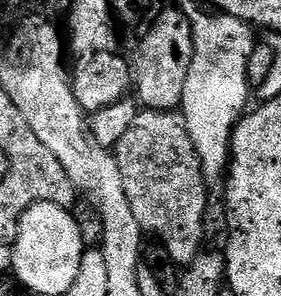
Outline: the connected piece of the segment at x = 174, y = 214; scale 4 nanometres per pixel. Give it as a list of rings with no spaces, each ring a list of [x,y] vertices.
[[[141,110],[134,117],[134,125],[130,125],[126,133],[122,133],[122,141],[116,143],[114,154],[122,173],[122,189],[126,189],[130,209],[134,209],[134,217],[138,217],[141,232],[148,234],[149,231],[150,234],[157,235],[155,238],[168,251],[173,262],[187,265],[202,249],[204,214],[210,187],[204,181],[200,158],[194,149],[194,141],[190,141],[183,114],[176,111]]]

